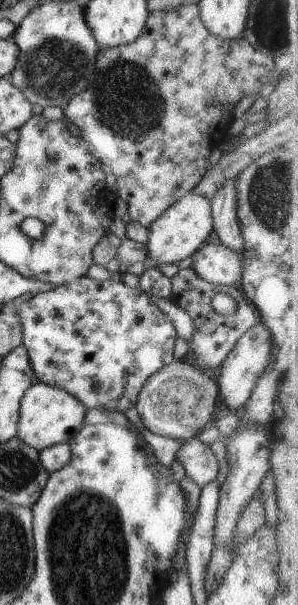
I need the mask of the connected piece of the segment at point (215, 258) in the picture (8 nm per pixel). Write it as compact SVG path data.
M214 239L198 247L191 255L190 268L209 283L239 287L242 272L243 255L228 250Z

